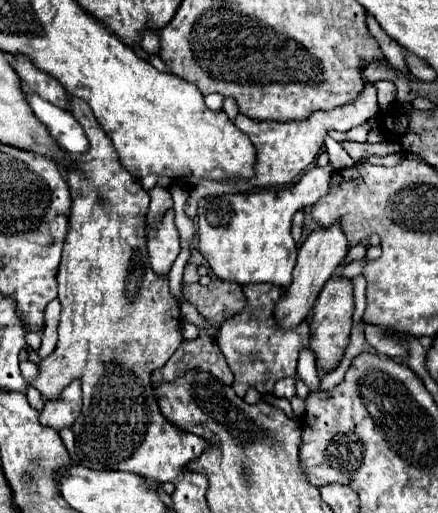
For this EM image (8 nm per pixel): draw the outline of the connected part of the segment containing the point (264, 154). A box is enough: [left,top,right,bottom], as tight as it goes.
[186,82,378,220]

